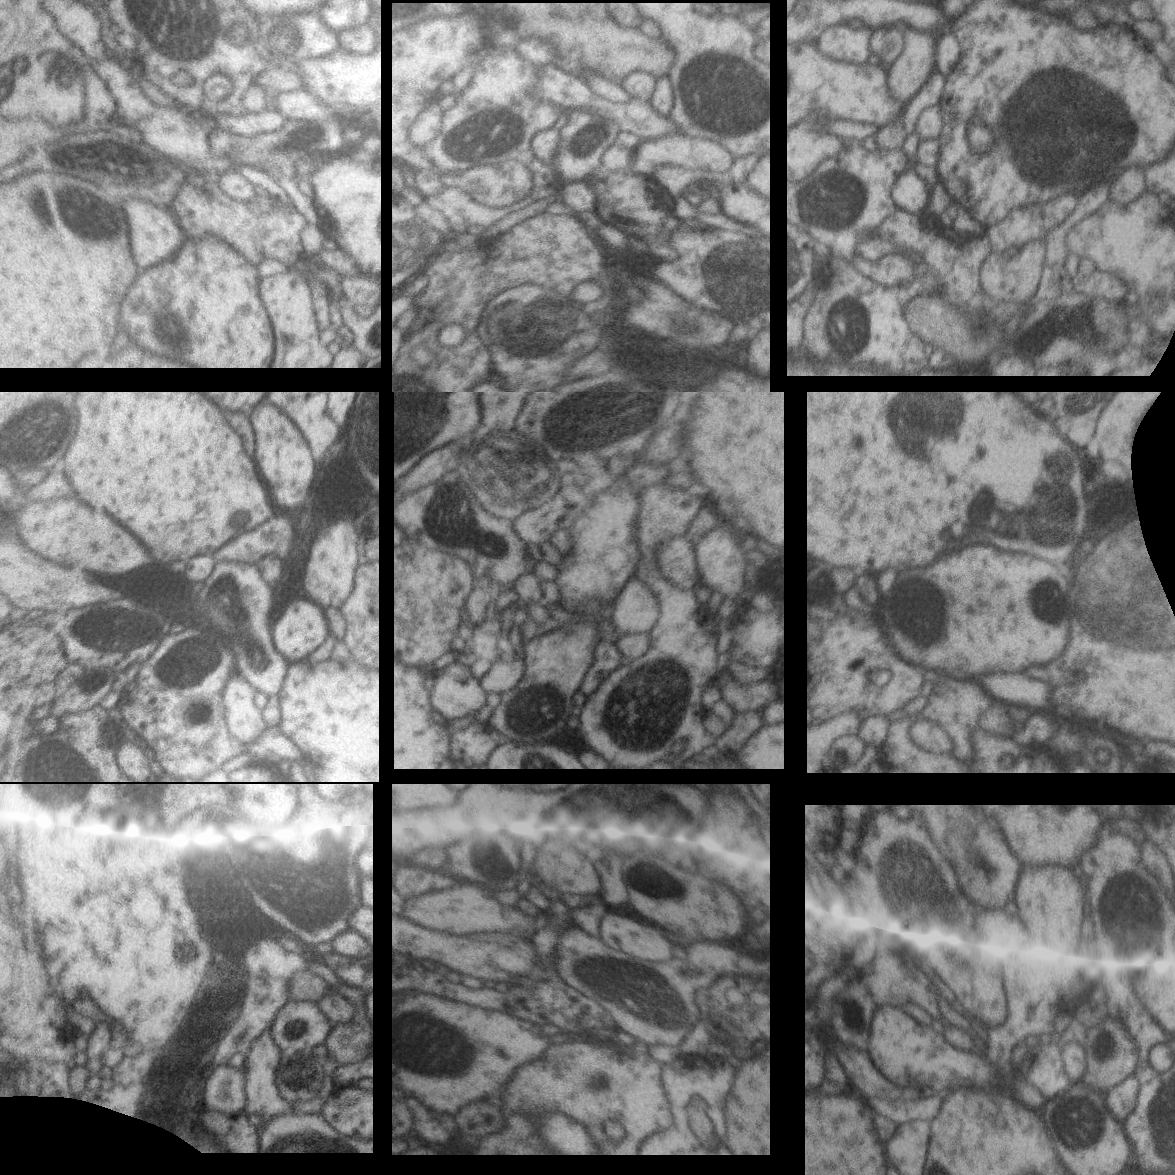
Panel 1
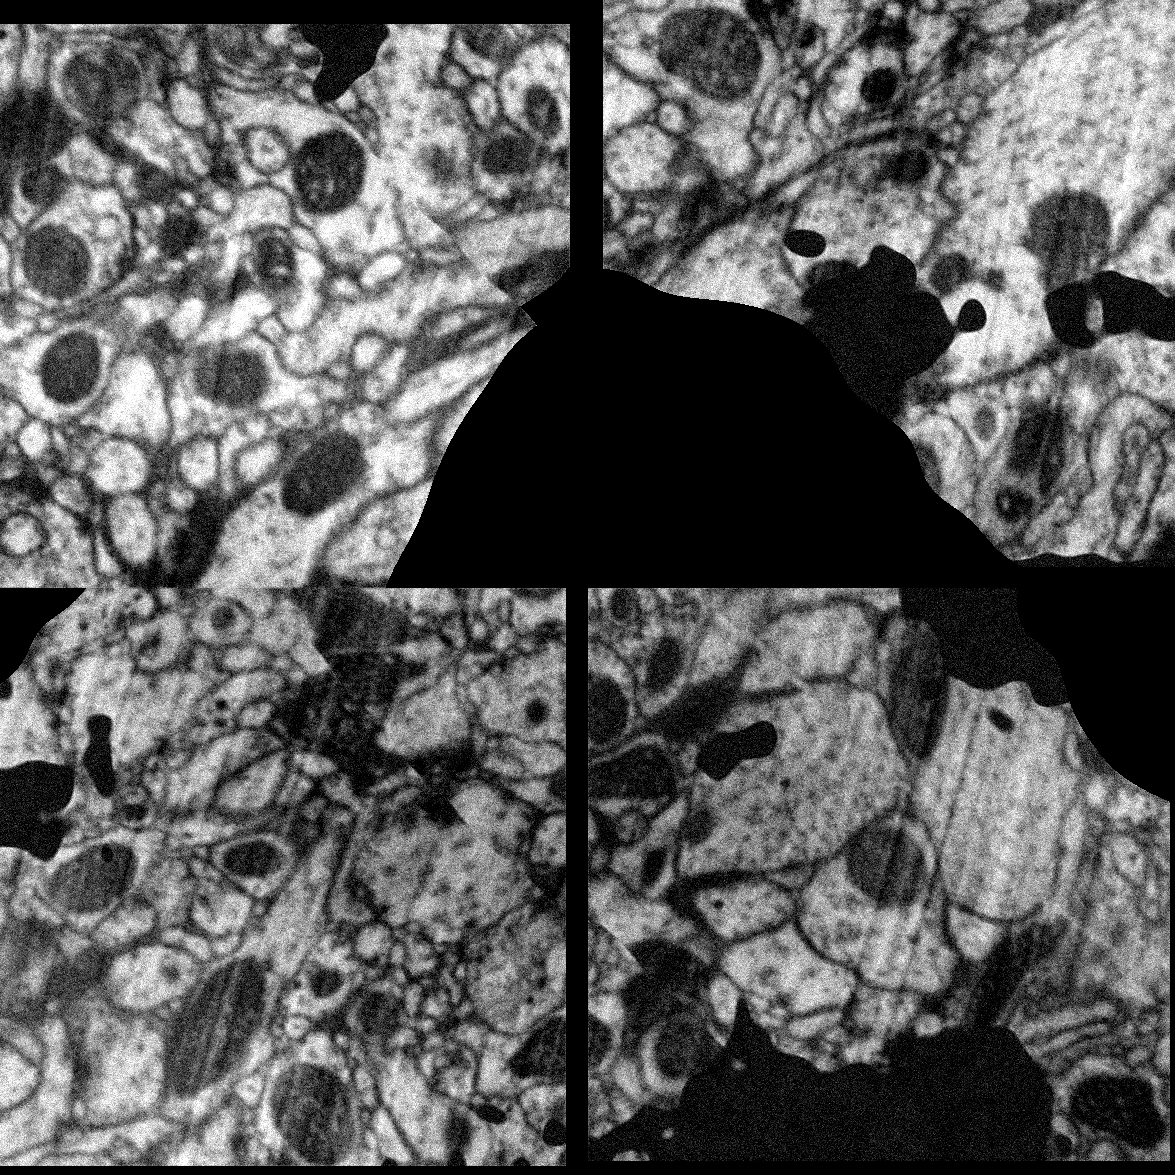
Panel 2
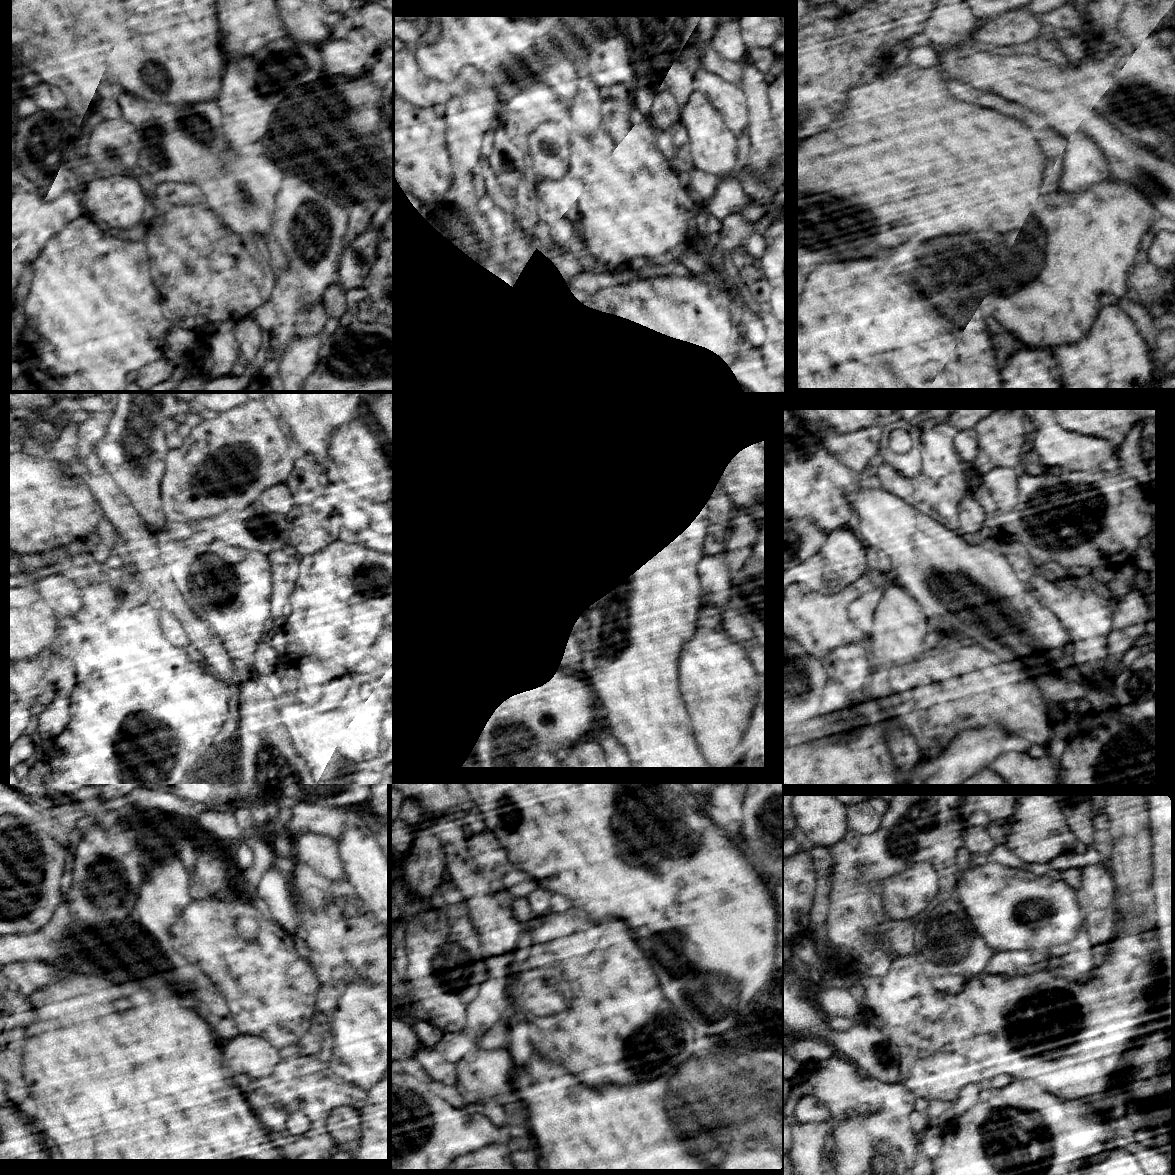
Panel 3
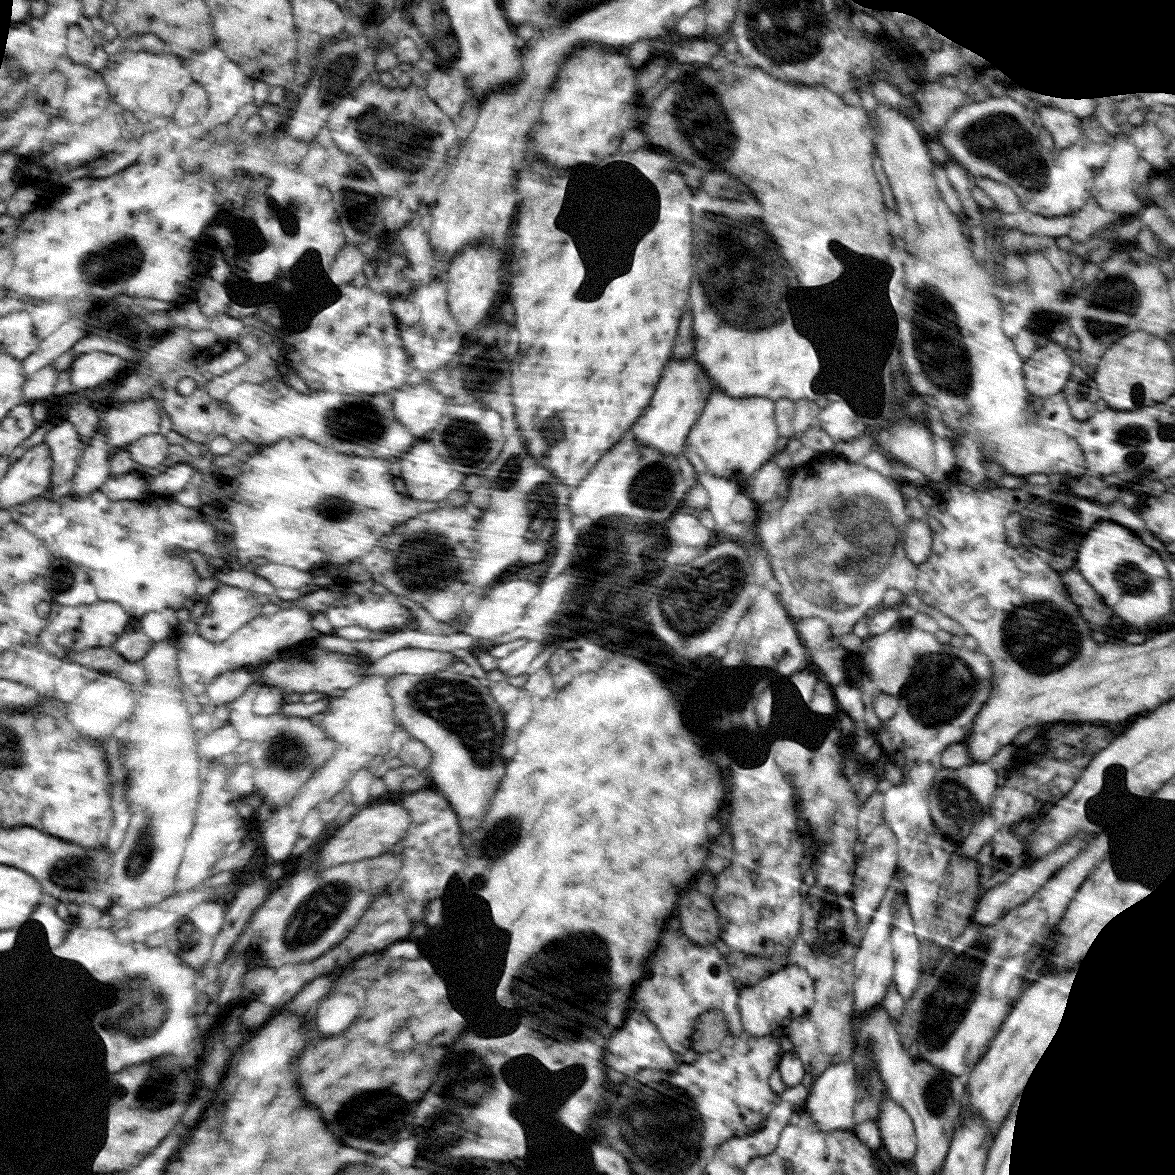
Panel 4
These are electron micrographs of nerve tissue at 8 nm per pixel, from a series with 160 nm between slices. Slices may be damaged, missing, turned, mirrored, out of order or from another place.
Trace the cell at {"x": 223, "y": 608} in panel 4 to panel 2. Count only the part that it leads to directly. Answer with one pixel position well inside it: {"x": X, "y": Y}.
{"x": 371, "y": 943}

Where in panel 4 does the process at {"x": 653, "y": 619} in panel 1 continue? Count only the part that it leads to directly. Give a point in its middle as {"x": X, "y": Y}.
{"x": 357, "y": 717}

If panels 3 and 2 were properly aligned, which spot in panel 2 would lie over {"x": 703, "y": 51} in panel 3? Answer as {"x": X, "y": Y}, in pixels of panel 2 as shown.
{"x": 326, "y": 740}

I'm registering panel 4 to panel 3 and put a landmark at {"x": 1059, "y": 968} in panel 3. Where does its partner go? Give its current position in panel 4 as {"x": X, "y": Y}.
{"x": 1098, "y": 617}

